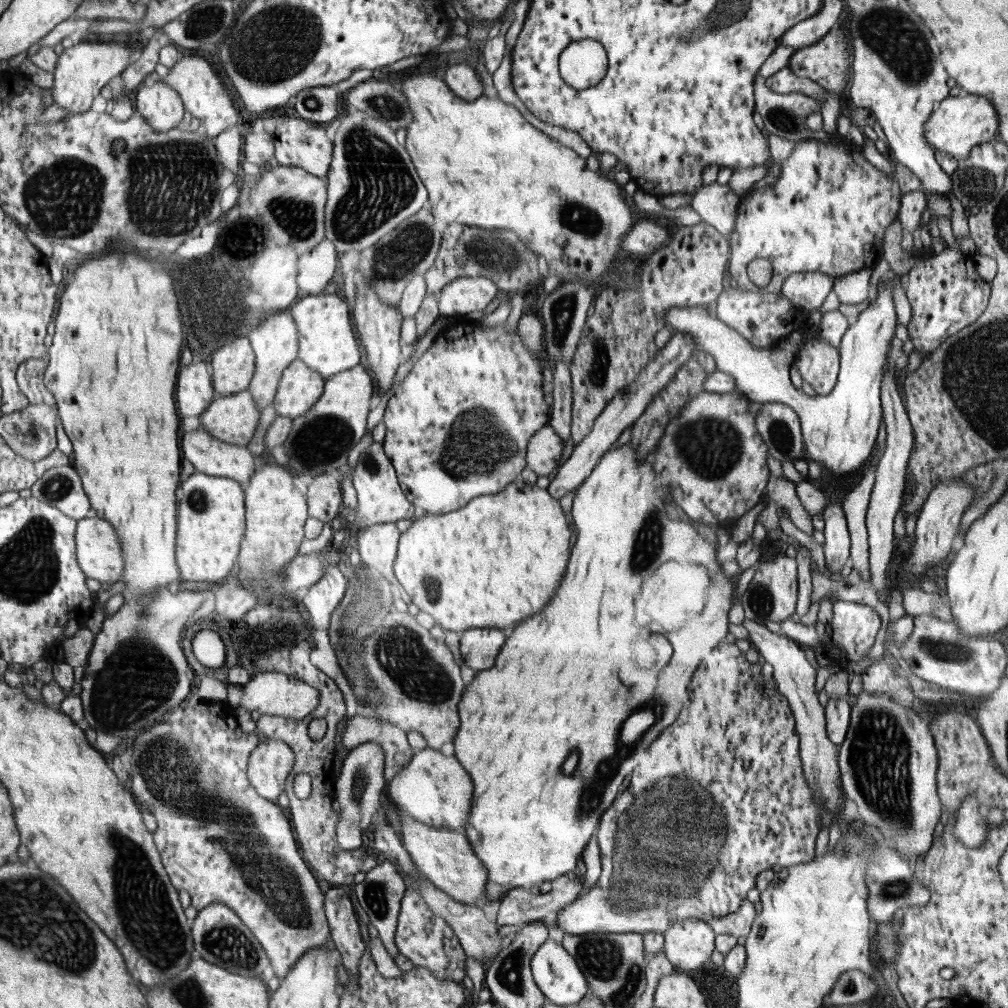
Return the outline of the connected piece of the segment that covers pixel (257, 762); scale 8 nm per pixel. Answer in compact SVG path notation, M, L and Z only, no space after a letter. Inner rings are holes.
M263 738L251 755L247 776L259 795L277 802L289 786L287 779L293 775L294 767L295 752L288 743Z

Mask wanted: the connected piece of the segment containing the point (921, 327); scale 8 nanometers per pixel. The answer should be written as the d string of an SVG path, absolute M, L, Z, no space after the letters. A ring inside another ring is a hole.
M945 245L939 254L924 254L903 277L912 319L907 326L914 352L932 353L948 337L970 326L984 313L991 294L991 282L976 273L976 259Z

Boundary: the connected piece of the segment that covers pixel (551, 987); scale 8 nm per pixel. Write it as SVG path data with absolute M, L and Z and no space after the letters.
M550 939L534 953L531 973L547 1000L558 1006L578 1004L589 989L588 981L574 957L561 943Z

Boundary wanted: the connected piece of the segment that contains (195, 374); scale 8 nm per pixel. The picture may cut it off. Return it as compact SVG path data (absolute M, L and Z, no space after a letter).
M203 361L186 365L179 374L176 402L184 417L200 417L214 401L214 380Z

